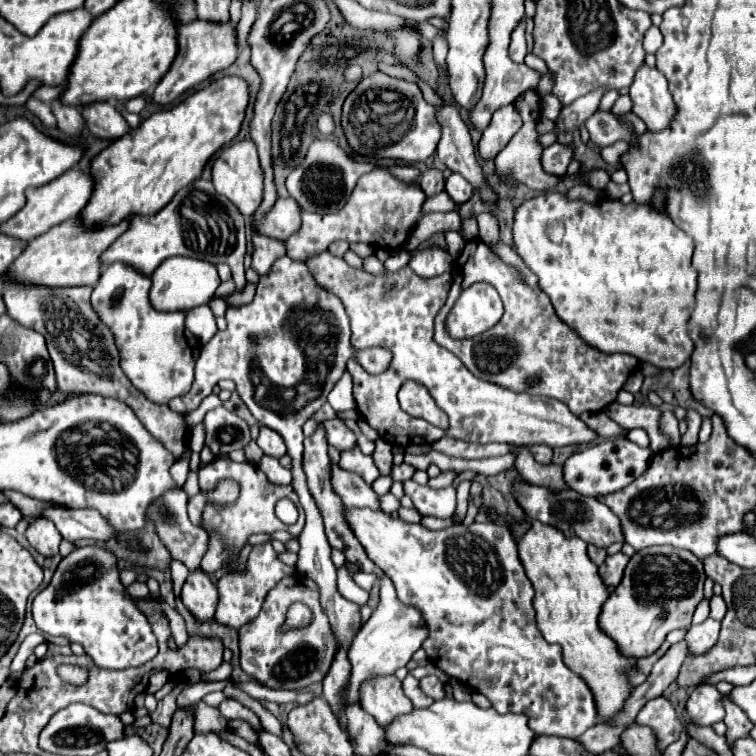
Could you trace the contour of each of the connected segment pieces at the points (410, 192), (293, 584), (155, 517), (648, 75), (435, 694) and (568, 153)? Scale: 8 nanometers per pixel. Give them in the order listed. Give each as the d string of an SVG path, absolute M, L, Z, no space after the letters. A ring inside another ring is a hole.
M376 168L358 180L348 204L342 210L334 214L302 212L300 230L292 234L286 242L288 256L292 260L304 262L308 256L324 252L336 240L346 240L350 244L366 242L366 244L372 244L374 248L394 250L406 242L412 228L416 226L424 200L426 196L420 184L406 184L394 178L388 170Z
M292 574L282 578L268 592L256 620L252 620L252 624L246 624L244 630L240 630L240 668L266 688L302 690L310 684L322 682L332 664L334 654L336 640L332 640L332 628L320 606L318 586L312 580L308 582L304 574ZM294 602L304 602L306 606L310 606L310 610L314 612L314 620L306 628L282 634L280 626L290 604Z
M176 488L176 492L166 492L162 496L162 500L152 504L152 512L148 512L148 518L156 526L156 532L162 538L162 542L168 546L172 558L180 560L190 572L196 572L196 570L200 570L200 560L208 552L210 536L208 536L208 532L204 528L196 528L188 520L186 502L188 502L188 496L186 496L186 492L182 488Z
M642 64L634 76L630 86L632 112L644 120L648 130L660 132L664 130L672 116L674 104L666 86L666 78L658 68L650 68Z
M426 676L420 680L420 688L426 692L426 696L430 696L432 700L442 700L446 696L444 692L444 684L436 678L436 676Z
M552 144L550 148L542 150L542 156L540 156L540 164L542 164L544 172L548 172L552 176L566 174L570 160L572 160L572 148L562 146L562 144Z

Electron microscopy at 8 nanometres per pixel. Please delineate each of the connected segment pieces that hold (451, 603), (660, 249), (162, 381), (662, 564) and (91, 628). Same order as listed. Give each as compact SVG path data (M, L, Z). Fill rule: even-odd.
M344 508L344 518L346 518L348 526L352 528L354 536L358 538L358 542L364 546L368 558L392 580L400 600L404 600L406 604L412 604L414 608L420 608L420 612L424 614L430 636L422 644L422 648L426 650L428 658L440 670L444 670L450 678L456 678L456 680L464 682L468 688L484 694L498 712L514 712L514 714L528 716L528 728L532 728L534 734L574 738L574 736L584 734L590 726L596 724L596 704L594 704L594 696L592 696L588 684L580 676L576 676L572 670L566 668L566 664L562 662L562 656L560 656L560 646L548 644L540 636L540 630L536 628L536 612L534 612L534 606L532 606L534 588L532 588L532 582L528 580L528 576L524 576L524 568L522 568L520 558L518 558L516 540L514 540L512 532L506 526L500 526L500 524L494 524L494 522L474 522L470 526L458 524L458 526L450 526L450 528L444 528L444 530L426 530L420 524L408 524L408 522L400 520L400 518L384 514L382 510L370 510L370 508Z
M546 192L540 194L538 198L526 200L514 216L514 250L516 254L524 260L524 264L538 276L538 286L542 288L542 292L548 294L556 316L568 324L588 346L604 352L604 354L630 354L636 356L640 362L652 364L660 370L664 368L680 368L692 354L694 350L694 342L688 336L688 320L692 314L692 304L694 304L694 294L696 294L696 268L692 266L692 252L694 252L694 244L692 238L682 232L676 224L672 224L672 220L664 220L664 216L652 216L652 212L648 212L648 208L640 208L640 204L630 202L630 204L622 204L620 200L614 198L602 198L598 202L584 202L584 200L570 200L566 194L562 192Z
M116 262L102 270L102 276L92 292L92 306L98 316L112 328L116 346L122 354L124 374L140 388L150 400L168 402L176 396L184 396L194 382L194 346L196 358L200 344L184 326L186 310L160 312L154 310L148 298L152 280L136 268Z
M672 546L644 548L630 558L622 582L602 606L600 628L618 642L626 656L650 656L660 648L668 632L690 628L692 614L702 600L704 580L704 566L692 552Z
M102 546L76 548L66 558L62 558L48 588L42 590L34 598L31 612L39 631L55 637L64 636L70 640L71 644L81 644L86 654L96 664L100 664L100 668L122 670L122 668L142 666L158 654L158 642L146 614L140 612L134 598L126 592L124 584L120 582L118 558L114 556L112 550L102 548Z

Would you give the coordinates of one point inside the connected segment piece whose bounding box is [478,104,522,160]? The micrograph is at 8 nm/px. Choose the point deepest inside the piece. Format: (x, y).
(505, 123)

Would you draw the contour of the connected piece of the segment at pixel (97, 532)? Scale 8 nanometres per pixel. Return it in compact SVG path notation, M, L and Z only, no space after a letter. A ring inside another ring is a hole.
M52 504L44 508L42 516L52 520L62 538L68 542L82 538L108 542L116 536L116 532L112 532L108 524L104 524L104 518L94 508L68 508L62 504Z

